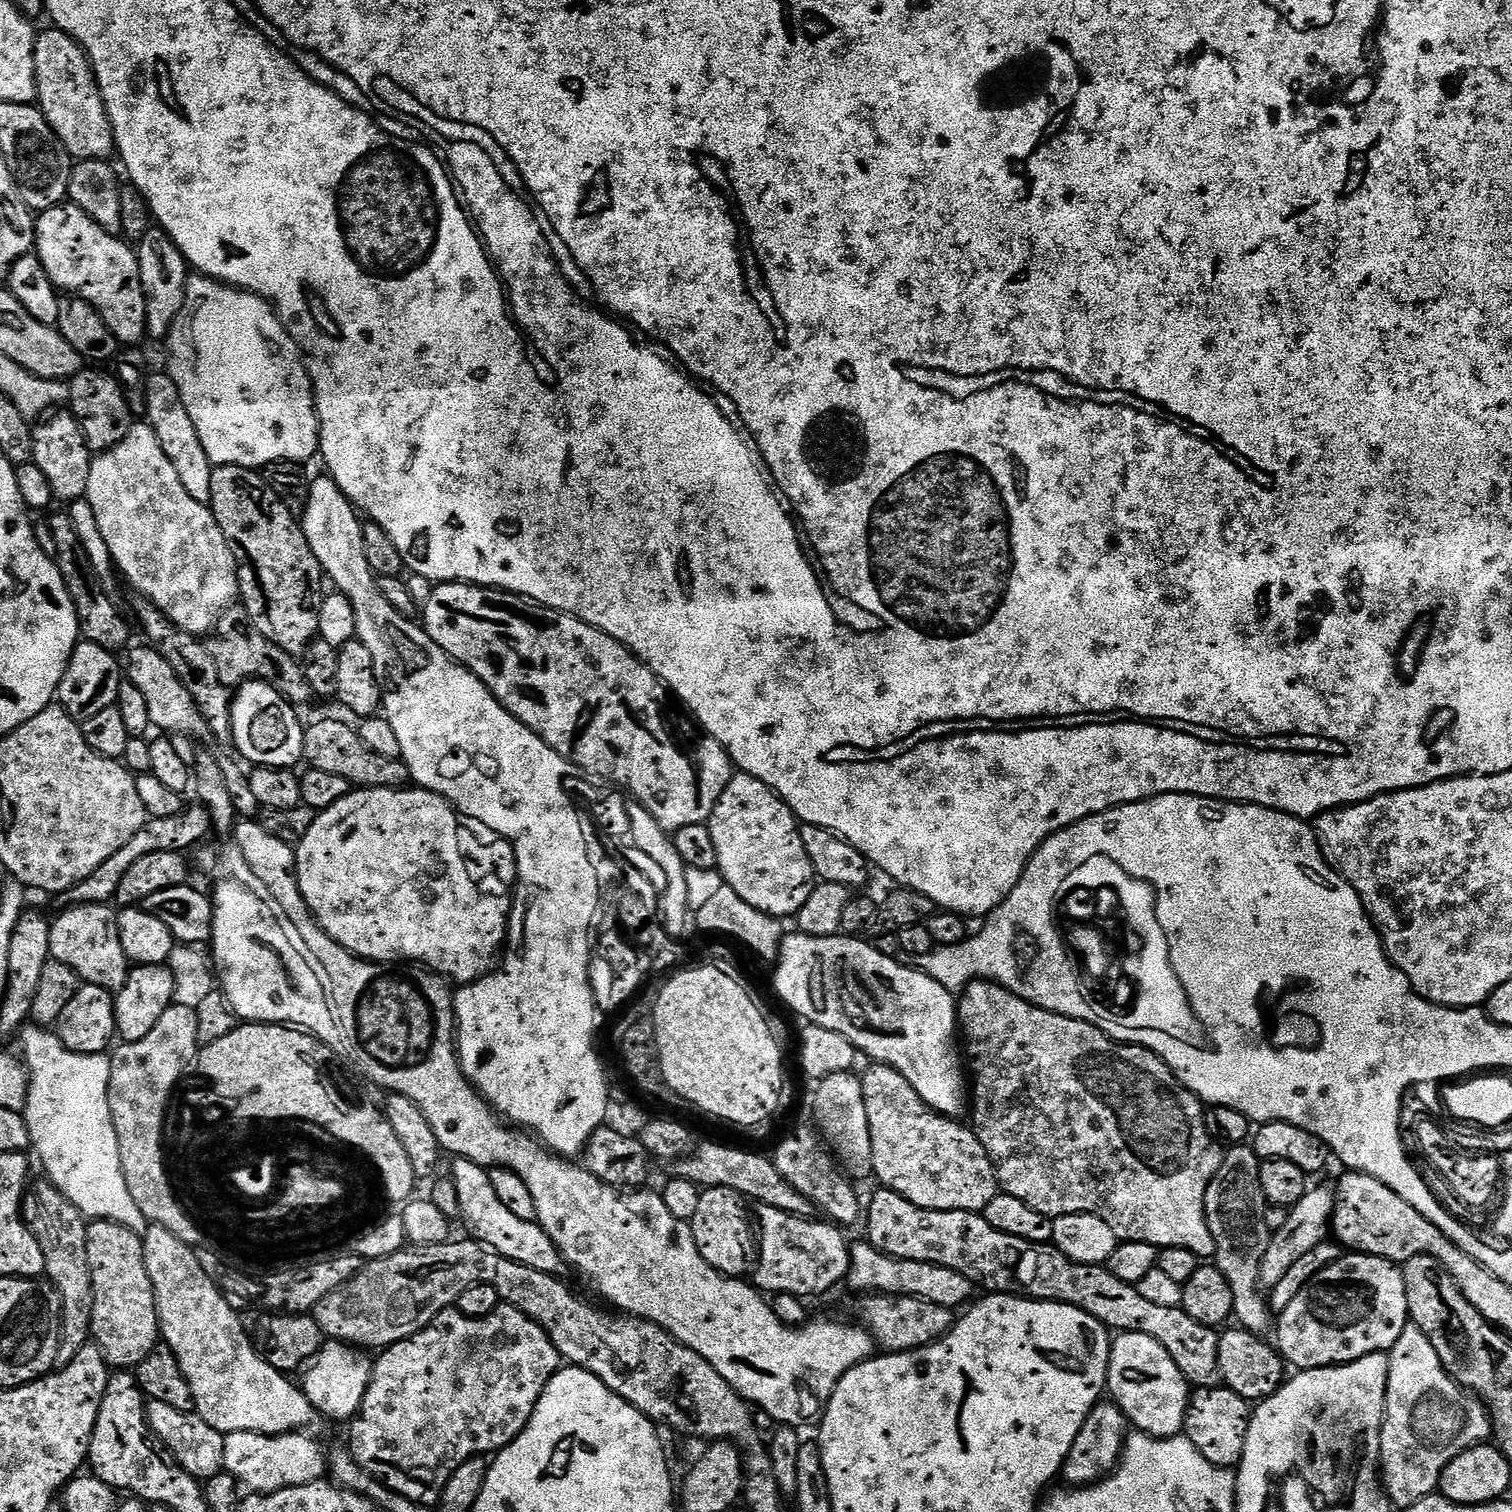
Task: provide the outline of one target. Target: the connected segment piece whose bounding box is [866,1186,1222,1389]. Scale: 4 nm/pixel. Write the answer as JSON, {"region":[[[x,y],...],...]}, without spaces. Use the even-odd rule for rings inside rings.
{"region":[[[880,1186],[873,1194],[872,1201],[866,1204],[866,1220],[868,1216],[868,1236],[867,1243],[876,1247],[882,1254],[893,1256],[895,1260],[913,1260],[914,1262],[930,1262],[938,1266],[946,1266],[950,1270],[958,1270],[966,1274],[966,1278],[972,1280],[973,1285],[980,1284],[992,1294],[1011,1294],[1029,1300],[1057,1300],[1060,1304],[1069,1304],[1075,1308],[1086,1310],[1098,1322],[1102,1322],[1110,1330],[1117,1333],[1137,1332],[1138,1334],[1150,1334],[1178,1362],[1178,1370],[1188,1379],[1189,1385],[1193,1389],[1197,1388],[1219,1388],[1222,1381],[1220,1379],[1220,1367],[1218,1366],[1218,1342],[1220,1332],[1216,1328],[1206,1326],[1202,1322],[1194,1322],[1190,1314],[1186,1314],[1184,1309],[1171,1308],[1170,1306],[1157,1306],[1155,1302],[1149,1302],[1147,1298],[1142,1298],[1139,1287],[1135,1284],[1122,1282],[1107,1266],[1099,1264],[1079,1264],[1066,1254],[1062,1254],[1051,1243],[1031,1244],[1022,1238],[1014,1238],[1010,1234],[1002,1234],[986,1222],[983,1214],[978,1212],[959,1212],[950,1210],[949,1212],[928,1212],[924,1208],[914,1206],[902,1194],[894,1190]]]}

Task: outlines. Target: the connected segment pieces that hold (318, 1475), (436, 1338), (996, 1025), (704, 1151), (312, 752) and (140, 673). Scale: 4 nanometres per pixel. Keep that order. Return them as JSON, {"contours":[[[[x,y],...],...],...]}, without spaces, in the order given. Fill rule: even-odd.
{"contours":[[[[303,1431],[287,1432],[284,1436],[229,1432],[224,1438],[224,1471],[253,1493],[277,1492],[325,1479],[326,1452],[324,1456],[319,1442]]],[[[503,1302],[490,1314],[486,1314],[486,1318],[470,1318],[462,1315],[455,1306],[450,1307],[435,1316],[421,1332],[402,1342],[390,1345],[377,1356],[380,1357],[375,1357],[372,1366],[372,1381],[369,1382],[358,1415],[350,1424],[352,1429],[348,1432],[347,1451],[351,1452],[354,1462],[364,1473],[373,1481],[383,1484],[389,1492],[396,1492],[400,1496],[405,1496],[407,1500],[413,1500],[416,1504],[429,1506],[439,1505],[440,1491],[446,1486],[446,1482],[450,1482],[450,1474],[454,1474],[454,1470],[458,1470],[462,1462],[466,1462],[472,1456],[499,1452],[526,1427],[534,1414],[538,1398],[544,1393],[544,1387],[550,1382],[552,1375],[560,1371],[562,1367],[562,1357],[558,1354],[554,1342],[550,1342],[546,1330],[542,1330],[538,1322],[522,1314],[522,1310]]],[[[974,980],[964,989],[958,1000],[958,1028],[962,1033],[962,1044],[966,1049],[966,1068],[970,1073],[970,1127],[976,1133],[978,1142],[982,1142],[994,1166],[996,1183],[1002,1189],[1003,1195],[1018,1198],[1021,1202],[1026,1202],[1026,1206],[1034,1206],[1038,1214],[1053,1218],[1079,1212],[1094,1214],[1102,1218],[1106,1226],[1110,1226],[1110,1230],[1114,1230],[1116,1239],[1120,1242],[1146,1242],[1158,1250],[1181,1248],[1190,1250],[1201,1258],[1215,1257],[1214,1238],[1210,1234],[1204,1209],[1209,1177],[1200,1172],[1215,1172],[1218,1145],[1206,1130],[1205,1105],[1200,1097],[1180,1083],[1180,1079],[1173,1074],[1170,1066],[1166,1066],[1161,1056],[1140,1044],[1122,1044],[1119,1040],[1113,1040],[1098,1026],[1079,1020],[1074,1014],[1063,1016],[1040,1008],[1037,1004],[1031,1004],[1029,1000],[1023,1000],[1009,988],[991,980]]],[[[697,1143],[686,1156],[681,1156],[674,1164],[675,1175],[699,1184],[701,1189],[729,1188],[756,1204],[774,1206],[774,1210],[782,1210],[791,1216],[811,1217],[814,1205],[782,1174],[778,1174],[775,1159],[759,1156],[756,1152],[747,1152],[744,1148],[731,1148],[728,1144]]],[[[316,720],[304,730],[304,760],[311,767],[326,770],[326,774],[338,774],[346,778],[357,789],[403,788],[409,783],[408,768],[403,759],[386,758],[374,754],[366,742],[362,742],[359,731],[340,720]]],[[[132,646],[127,649],[126,655],[128,655],[128,664],[126,660],[127,683],[138,686],[138,691],[142,693],[146,707],[150,709],[150,722],[153,729],[161,728],[164,731],[161,733],[164,734],[193,738],[209,735],[206,722],[202,718],[194,698],[190,698],[190,690],[186,690],[186,686],[182,686],[182,678],[178,678],[178,674],[174,674],[174,666],[170,666],[170,662],[166,662],[166,658],[162,658],[162,654],[158,654],[156,648]]]]}

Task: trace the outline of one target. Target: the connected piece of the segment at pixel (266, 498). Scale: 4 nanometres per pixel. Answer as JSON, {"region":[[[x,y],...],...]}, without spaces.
{"region":[[[232,464],[213,467],[210,494],[212,513],[236,559],[239,599],[250,614],[252,625],[286,654],[303,657],[312,641],[319,637],[318,618],[324,595],[320,589],[320,563],[314,558],[314,550],[310,550],[310,542],[306,542],[301,521],[278,498],[263,475],[250,468],[235,468]]]}

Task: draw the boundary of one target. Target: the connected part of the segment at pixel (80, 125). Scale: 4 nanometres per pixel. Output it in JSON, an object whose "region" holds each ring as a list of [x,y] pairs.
{"region":[[[55,26],[49,29],[37,35],[34,46],[36,100],[40,113],[50,122],[64,149],[76,160],[108,160],[116,152],[116,139],[100,88],[96,85],[92,61],[73,36]]]}

